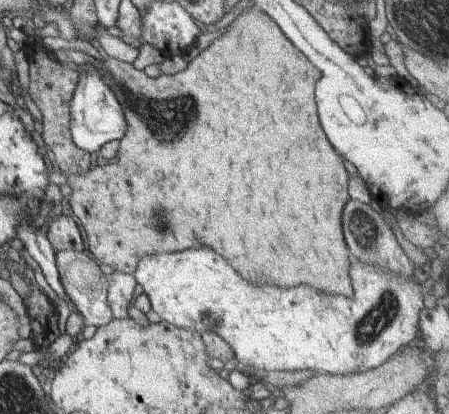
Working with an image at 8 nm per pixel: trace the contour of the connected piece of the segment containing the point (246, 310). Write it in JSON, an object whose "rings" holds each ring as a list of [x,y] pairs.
{"rings":[[[208,247],[202,249],[187,249],[179,252],[161,253],[161,254],[146,254],[140,258],[140,262],[137,263],[136,271],[134,272],[136,277],[136,283],[140,284],[144,289],[144,294],[150,299],[152,309],[162,321],[168,322],[169,325],[176,326],[178,328],[184,328],[184,330],[194,330],[198,334],[204,334],[204,332],[216,332],[235,354],[235,358],[239,361],[241,366],[249,366],[254,370],[266,370],[268,372],[280,371],[283,372],[304,372],[304,370],[310,370],[313,374],[321,374],[325,376],[332,375],[349,375],[362,372],[368,372],[370,369],[377,368],[385,364],[391,357],[399,354],[406,346],[413,344],[413,341],[418,336],[419,321],[422,310],[429,304],[430,299],[428,297],[427,287],[421,286],[418,282],[410,280],[411,278],[404,278],[402,274],[392,274],[390,270],[384,270],[384,268],[376,268],[372,264],[366,264],[366,262],[354,262],[350,264],[350,278],[352,278],[352,288],[354,288],[354,294],[352,298],[344,298],[340,294],[334,294],[334,302],[328,294],[320,294],[316,292],[312,286],[294,286],[294,288],[280,288],[280,286],[270,286],[270,284],[252,284],[252,282],[246,282],[238,272],[232,270],[232,266],[220,256],[210,250]]]}

